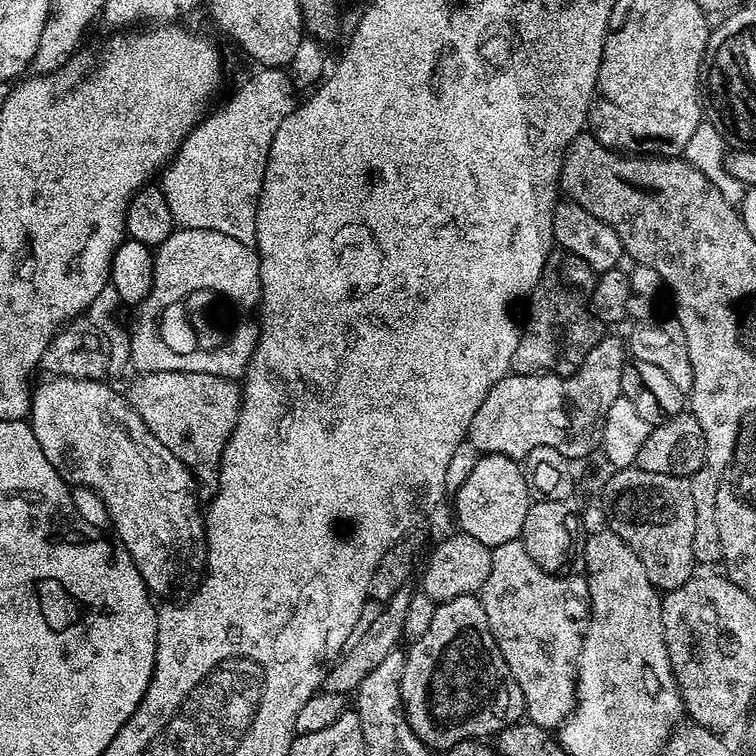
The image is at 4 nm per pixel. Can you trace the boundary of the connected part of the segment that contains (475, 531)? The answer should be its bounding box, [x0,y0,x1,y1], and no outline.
[453,455,532,548]

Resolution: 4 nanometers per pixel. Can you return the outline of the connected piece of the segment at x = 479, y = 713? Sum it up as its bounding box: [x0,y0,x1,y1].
[402,595,525,750]

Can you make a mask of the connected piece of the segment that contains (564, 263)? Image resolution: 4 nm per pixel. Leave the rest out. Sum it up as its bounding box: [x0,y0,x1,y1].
[512,254,605,376]

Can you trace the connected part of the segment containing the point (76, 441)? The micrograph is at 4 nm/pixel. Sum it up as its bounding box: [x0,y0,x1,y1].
[30,376,205,593]

